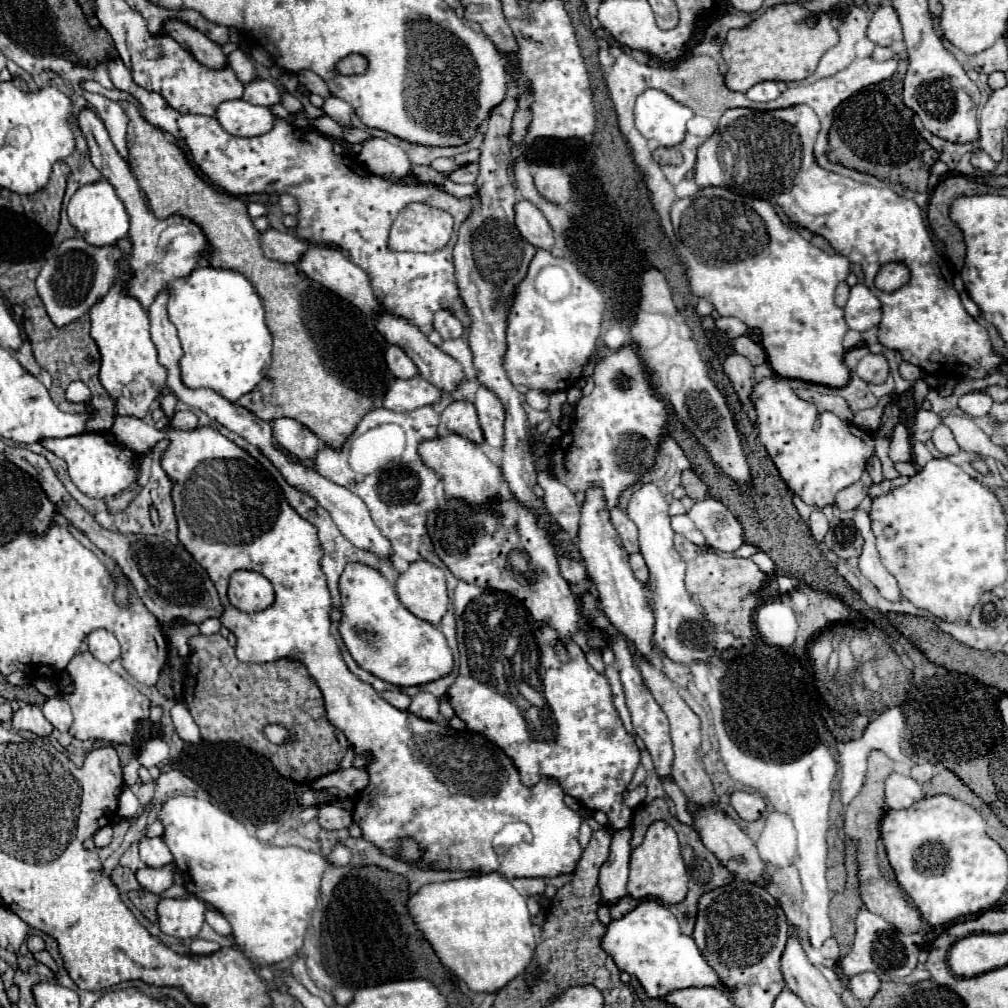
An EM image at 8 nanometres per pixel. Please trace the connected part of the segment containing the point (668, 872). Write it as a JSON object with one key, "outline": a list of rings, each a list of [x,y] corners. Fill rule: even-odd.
{"outline":[[[653,822],[643,838],[643,844],[631,852],[631,872],[627,892],[641,900],[641,898],[657,898],[665,904],[677,904],[687,894],[687,868],[679,852],[679,840],[675,830],[667,822]]]}

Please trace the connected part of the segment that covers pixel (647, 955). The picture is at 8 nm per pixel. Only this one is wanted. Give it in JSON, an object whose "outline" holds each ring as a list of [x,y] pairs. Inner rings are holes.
{"outline":[[[643,900],[637,908],[607,926],[601,948],[615,960],[617,968],[635,976],[647,994],[669,994],[691,986],[711,986],[727,994],[717,972],[701,956],[695,940],[679,932],[677,918],[657,900]]]}

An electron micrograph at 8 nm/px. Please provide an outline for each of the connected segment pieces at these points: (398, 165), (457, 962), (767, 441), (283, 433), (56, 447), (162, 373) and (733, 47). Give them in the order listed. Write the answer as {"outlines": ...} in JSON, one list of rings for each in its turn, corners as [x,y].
{"outlines":[[[[369,138],[361,146],[363,146],[361,150],[363,166],[375,176],[397,180],[403,178],[411,168],[411,162],[405,156],[405,152],[383,138]]],[[[497,872],[479,878],[453,880],[443,884],[427,884],[415,896],[409,898],[409,914],[421,928],[427,942],[437,952],[443,966],[459,976],[473,992],[495,994],[521,974],[529,974],[533,980],[541,978],[541,968],[533,968],[535,962],[535,934],[525,898]]],[[[763,378],[751,400],[757,410],[759,440],[767,448],[781,478],[789,490],[805,504],[825,508],[835,504],[839,490],[855,484],[873,454],[875,440],[851,422],[839,420],[833,412],[819,412],[813,404],[801,400],[787,378]]],[[[279,418],[271,426],[273,426],[273,436],[277,444],[301,462],[315,460],[317,452],[323,448],[321,440],[293,418]]],[[[85,432],[85,434],[61,438],[61,440],[59,438],[39,440],[39,444],[67,462],[69,476],[71,476],[73,484],[83,494],[87,494],[89,498],[111,498],[111,496],[117,496],[121,490],[129,488],[137,480],[139,470],[141,470],[139,464],[141,464],[143,456],[135,454],[127,446],[117,444],[117,440],[111,434],[107,434],[107,432],[97,432],[97,434],[95,432]]],[[[125,278],[115,284],[109,294],[91,310],[91,336],[101,352],[99,382],[115,402],[115,416],[145,418],[151,404],[157,402],[165,388],[167,370],[157,362],[157,348],[149,336],[149,318],[141,304],[125,294]]],[[[799,2],[791,4],[777,4],[767,8],[765,14],[761,14],[757,20],[753,20],[743,30],[731,30],[727,34],[727,40],[721,48],[721,54],[729,66],[729,72],[725,76],[725,84],[735,92],[747,92],[757,82],[775,80],[775,82],[799,82],[811,76],[821,60],[821,56],[839,42],[839,34],[831,24],[831,16],[827,12],[809,12]]]]}

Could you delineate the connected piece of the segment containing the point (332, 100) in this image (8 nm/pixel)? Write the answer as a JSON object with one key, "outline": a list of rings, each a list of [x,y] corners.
{"outline":[[[329,96],[325,98],[325,104],[323,104],[323,112],[331,118],[335,118],[337,122],[349,126],[349,104],[343,102],[341,98],[335,98],[335,96]]]}

